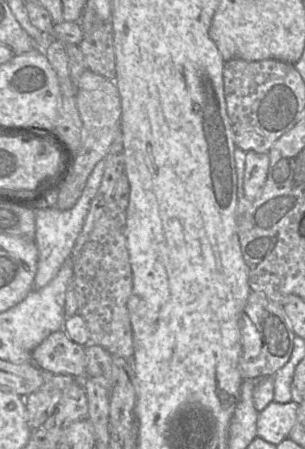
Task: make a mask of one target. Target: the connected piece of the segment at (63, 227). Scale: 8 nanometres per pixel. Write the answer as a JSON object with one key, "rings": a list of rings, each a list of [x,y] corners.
{"rings":[[[105,158],[100,160],[87,179],[85,188],[76,202],[69,210],[61,211],[57,208],[38,209],[35,211],[35,238],[38,249],[37,271],[34,278],[33,290],[40,290],[46,286],[58,273],[64,261],[70,256],[75,241],[80,234],[90,205],[94,199],[105,170]]]}

